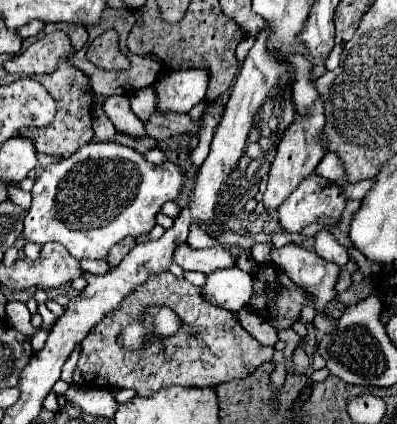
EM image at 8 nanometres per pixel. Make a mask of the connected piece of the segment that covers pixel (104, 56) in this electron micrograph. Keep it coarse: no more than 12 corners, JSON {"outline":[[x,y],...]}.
{"outline":[[117,32],[93,40],[87,58],[103,70],[127,70],[117,46]]}

